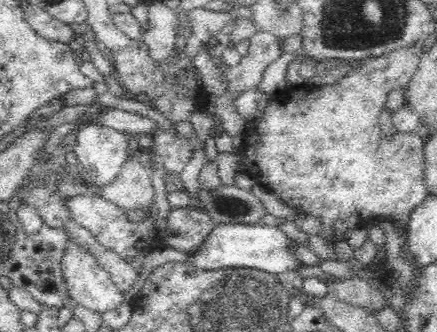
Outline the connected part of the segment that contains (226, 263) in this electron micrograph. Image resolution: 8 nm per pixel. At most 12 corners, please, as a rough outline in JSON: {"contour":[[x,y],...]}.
{"contour":[[224,225],[193,255],[209,269],[301,273],[279,227]]}

